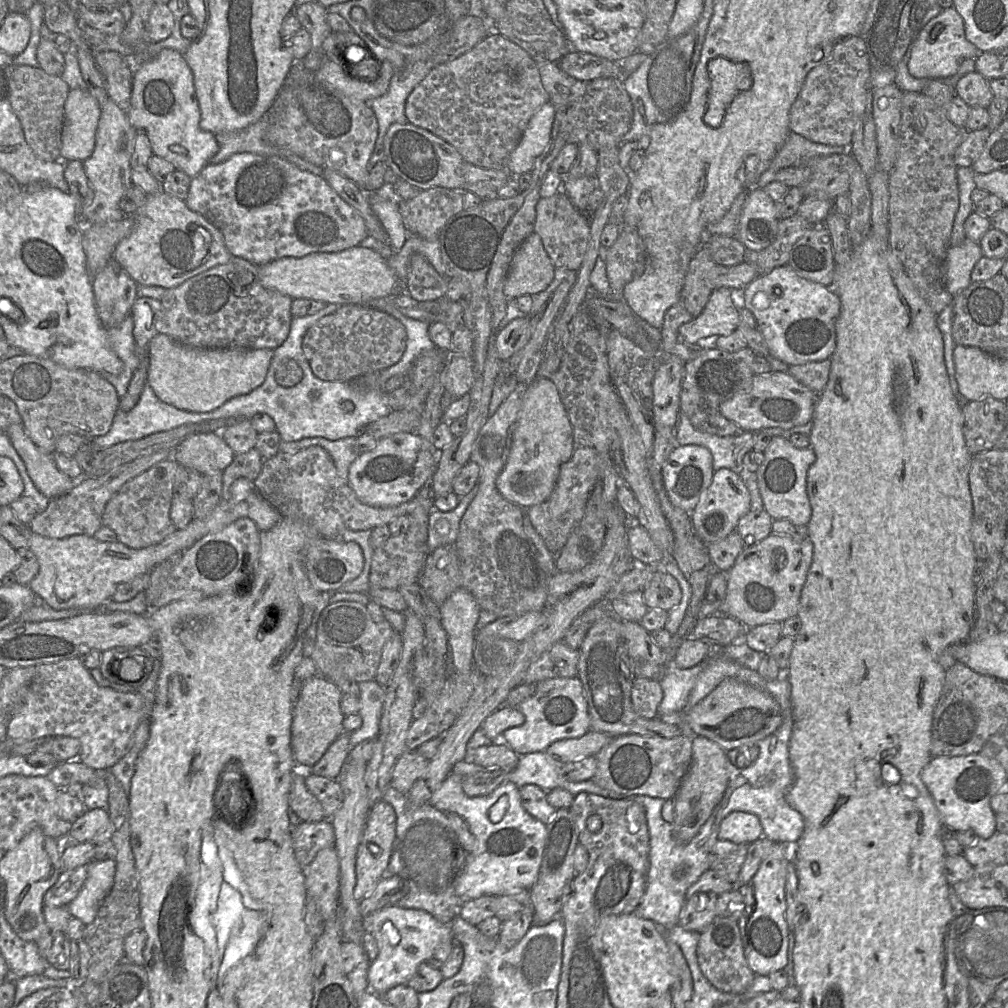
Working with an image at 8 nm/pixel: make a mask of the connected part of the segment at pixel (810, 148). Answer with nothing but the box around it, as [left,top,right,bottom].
[758,132,850,188]

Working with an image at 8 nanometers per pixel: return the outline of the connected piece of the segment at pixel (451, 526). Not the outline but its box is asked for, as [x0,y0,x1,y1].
[428,483,478,553]

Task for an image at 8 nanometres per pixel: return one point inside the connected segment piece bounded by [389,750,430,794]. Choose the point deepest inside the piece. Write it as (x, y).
(409, 766)

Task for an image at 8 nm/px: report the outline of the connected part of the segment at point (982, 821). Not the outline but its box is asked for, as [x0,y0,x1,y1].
[921,753,1007,839]

